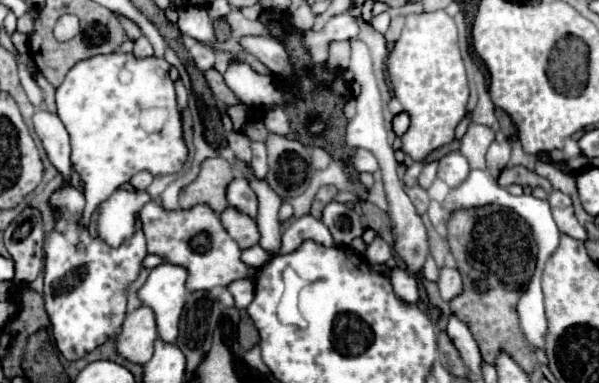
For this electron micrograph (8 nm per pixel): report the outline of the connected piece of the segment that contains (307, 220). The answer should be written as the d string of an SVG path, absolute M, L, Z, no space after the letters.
M304 215L300 219L296 219L284 233L282 233L282 247L278 253L292 253L300 247L302 241L306 239L312 239L324 247L332 247L334 245L334 239L328 231L328 227L312 217L312 215Z

